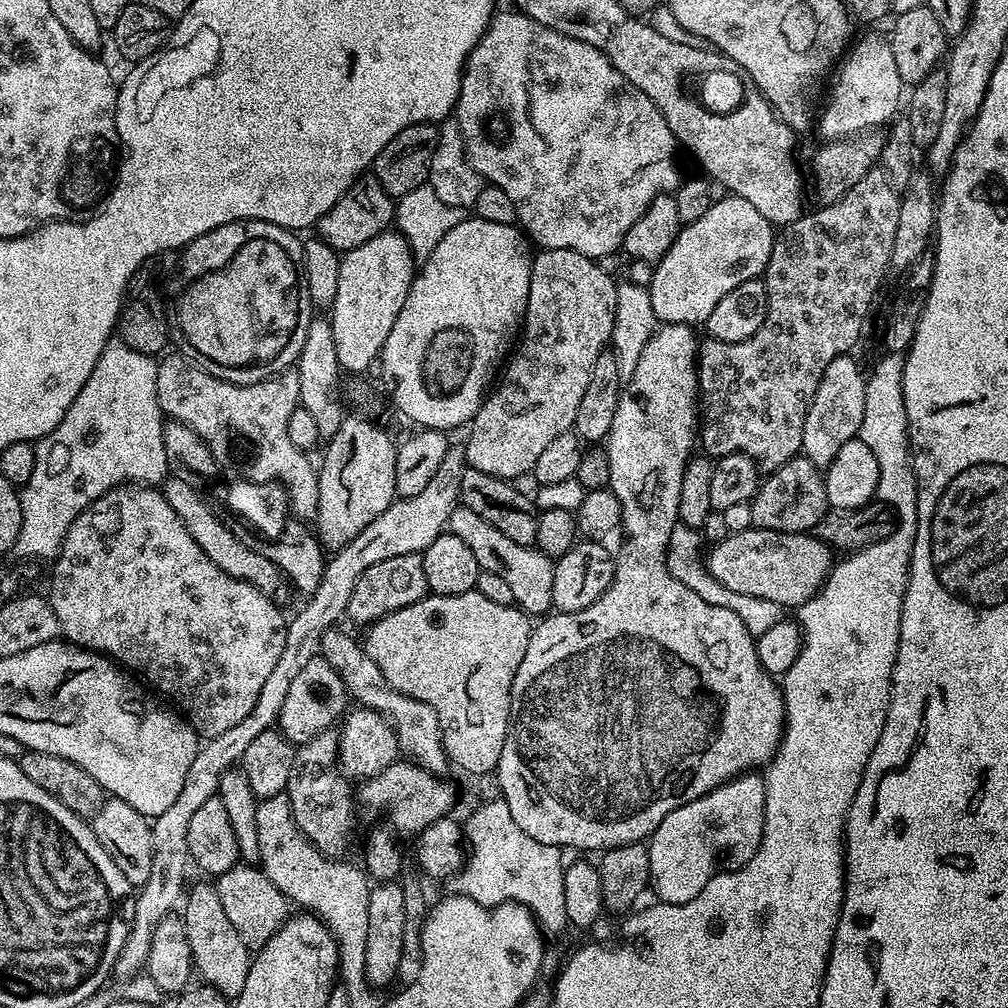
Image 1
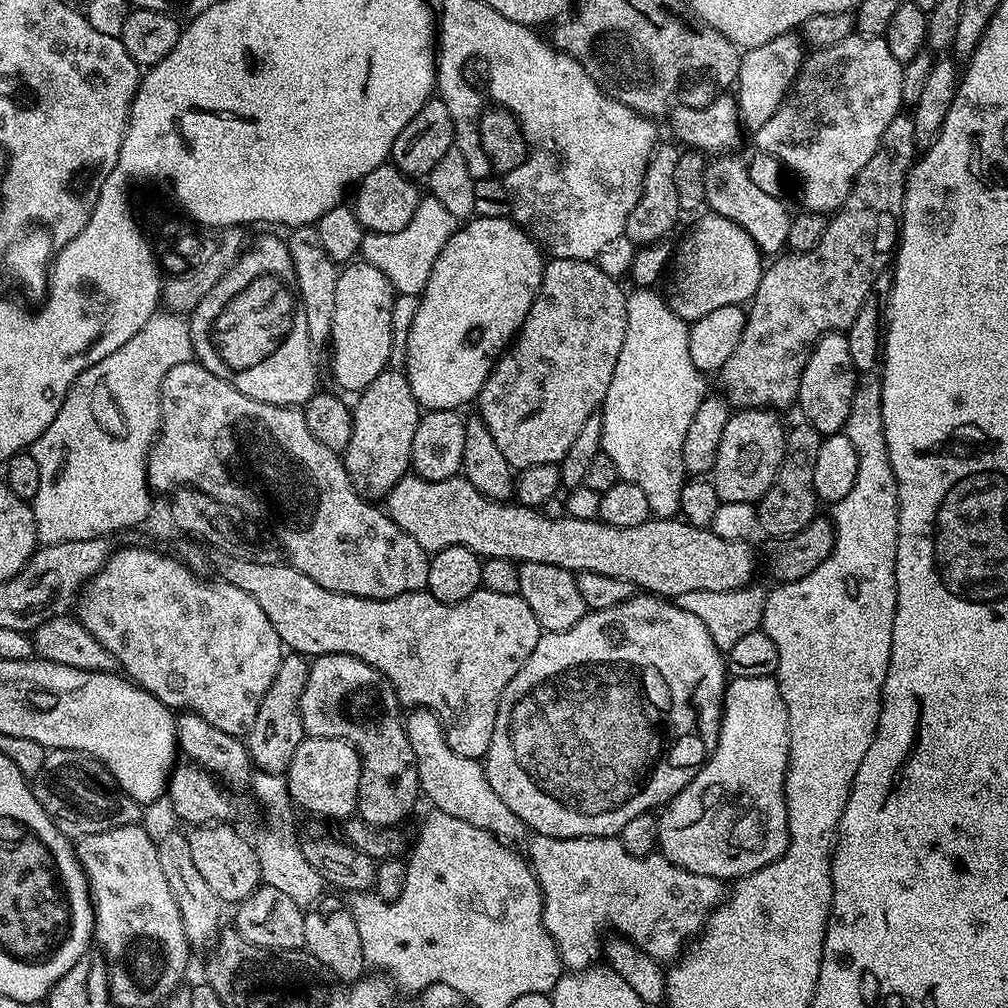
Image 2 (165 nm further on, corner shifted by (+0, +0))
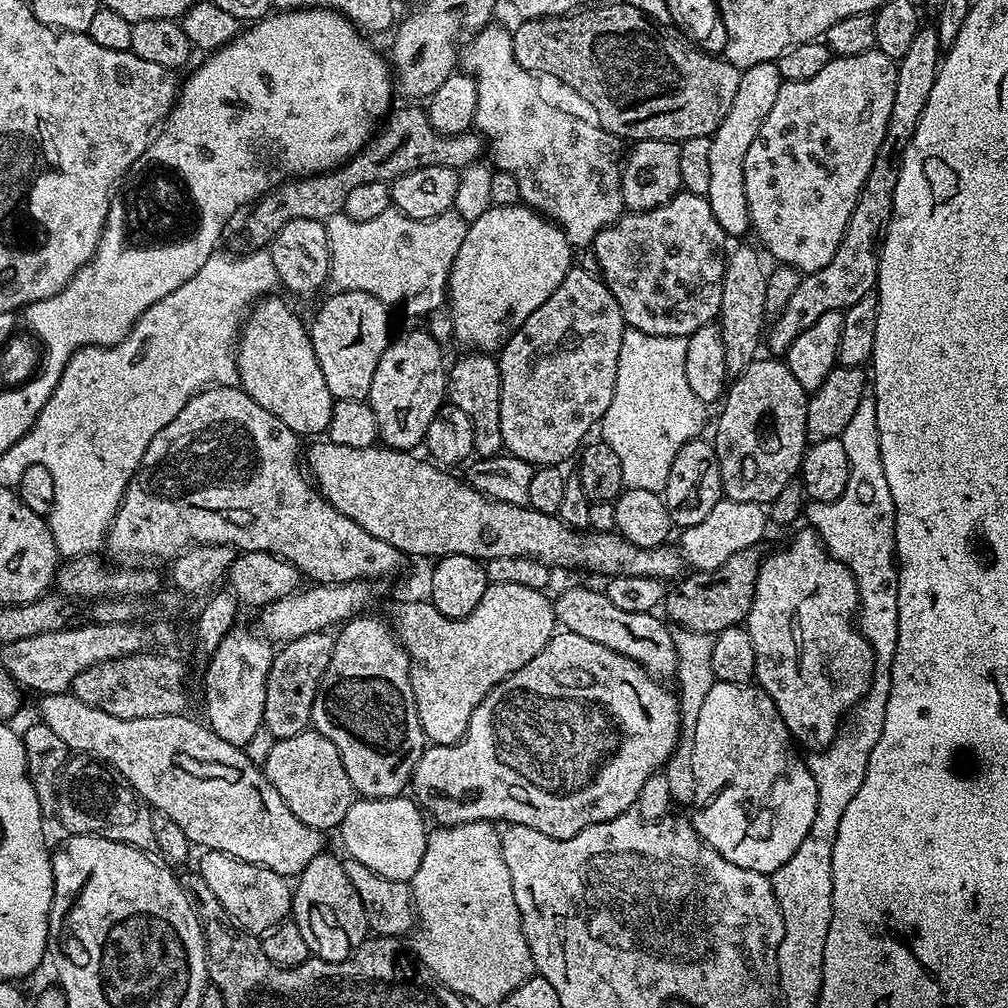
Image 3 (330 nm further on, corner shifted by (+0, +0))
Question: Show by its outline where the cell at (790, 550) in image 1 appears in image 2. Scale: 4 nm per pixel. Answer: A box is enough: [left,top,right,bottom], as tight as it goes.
[386,474,756,598]

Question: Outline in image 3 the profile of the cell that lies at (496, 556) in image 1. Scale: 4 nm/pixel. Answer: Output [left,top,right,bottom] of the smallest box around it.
[554,588,677,682]

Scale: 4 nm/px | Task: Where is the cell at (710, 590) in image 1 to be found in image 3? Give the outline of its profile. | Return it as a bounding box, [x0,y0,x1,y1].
[663,626,717,806]

